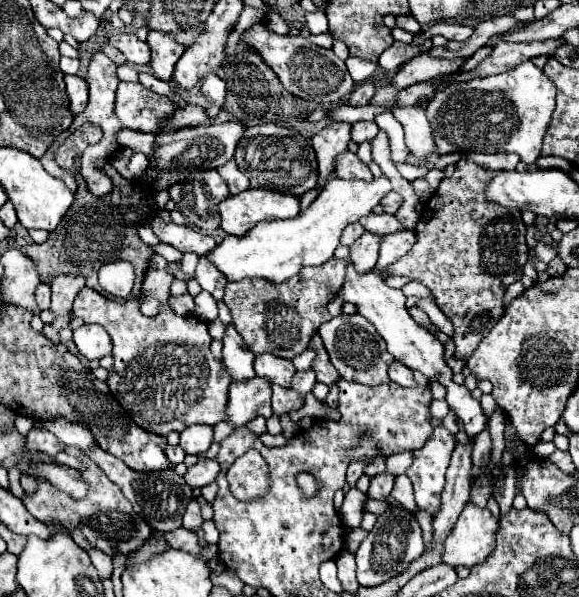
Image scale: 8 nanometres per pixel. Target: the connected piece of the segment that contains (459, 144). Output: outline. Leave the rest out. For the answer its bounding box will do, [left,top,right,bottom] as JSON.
[426,61,554,163]

